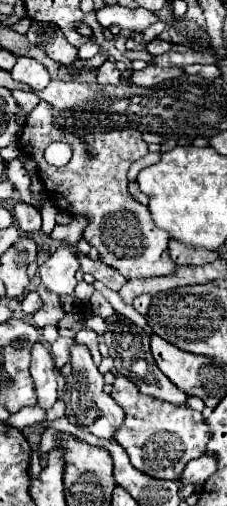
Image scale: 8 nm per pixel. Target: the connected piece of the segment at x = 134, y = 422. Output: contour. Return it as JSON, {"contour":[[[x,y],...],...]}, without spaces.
{"contour":[[[125,376],[115,378],[111,396],[125,410],[125,422],[121,430],[117,430],[115,440],[127,450],[131,464],[137,470],[153,478],[177,482],[187,462],[205,454],[205,446],[209,442],[209,430],[201,412],[195,412],[185,406],[173,406],[171,402],[141,394],[137,386]]]}

